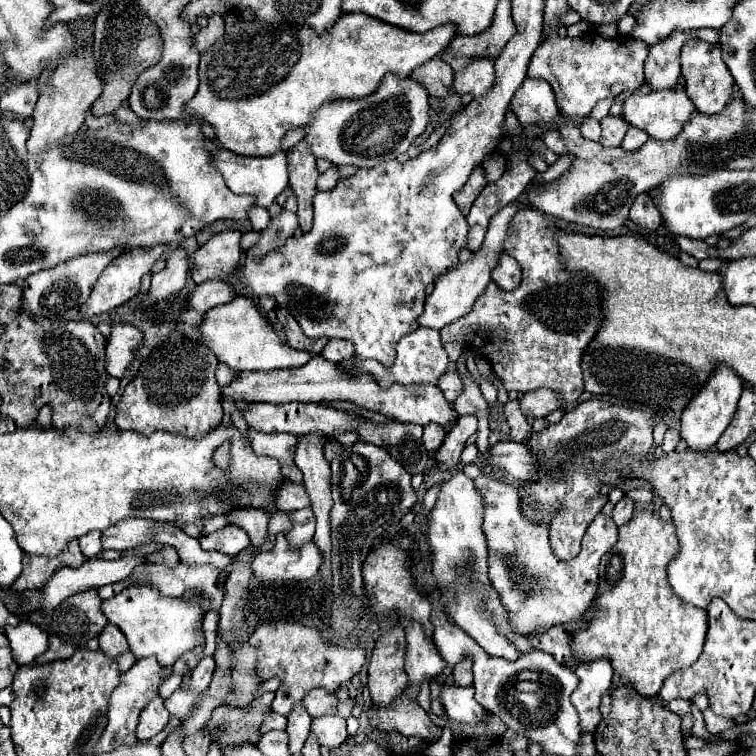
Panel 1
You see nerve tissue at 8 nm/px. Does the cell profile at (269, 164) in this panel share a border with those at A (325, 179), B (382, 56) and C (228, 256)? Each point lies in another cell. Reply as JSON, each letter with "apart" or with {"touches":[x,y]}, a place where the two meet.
{"A":"apart","B":{"touches":[249,155]},"C":"apart"}

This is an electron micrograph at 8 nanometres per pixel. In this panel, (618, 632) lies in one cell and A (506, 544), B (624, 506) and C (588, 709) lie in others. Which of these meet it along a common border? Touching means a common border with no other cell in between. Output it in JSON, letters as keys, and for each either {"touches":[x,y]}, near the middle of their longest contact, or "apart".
{"A":{"touches":[598,574]},"B":{"touches":[628,520]},"C":{"touches":[598,658]}}

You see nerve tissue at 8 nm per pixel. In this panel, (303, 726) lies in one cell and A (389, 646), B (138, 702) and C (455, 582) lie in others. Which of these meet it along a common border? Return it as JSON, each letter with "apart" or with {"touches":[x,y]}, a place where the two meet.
{"A":"apart","B":"apart","C":"apart"}

